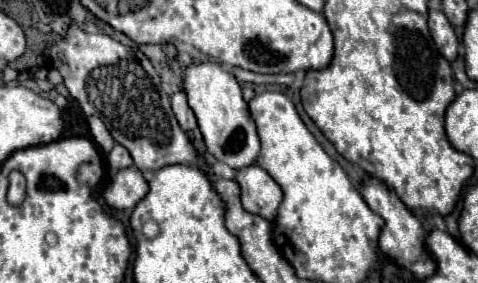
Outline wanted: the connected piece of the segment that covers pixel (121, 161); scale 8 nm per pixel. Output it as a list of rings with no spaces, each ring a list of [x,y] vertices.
[[[116,144],[116,146],[112,148],[112,152],[108,154],[108,166],[110,166],[112,170],[122,170],[122,168],[130,168],[130,166],[132,166],[132,158],[130,158],[128,150],[126,150],[124,146]]]

